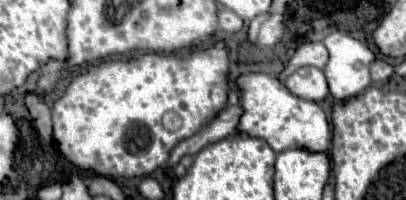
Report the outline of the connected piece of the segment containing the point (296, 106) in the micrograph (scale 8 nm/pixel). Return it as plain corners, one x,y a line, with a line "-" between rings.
243,74
237,78
241,90
241,106
245,114
239,120
239,130
265,140
275,152
303,148
309,152
327,152
331,144
331,128
319,104
295,98
275,76

